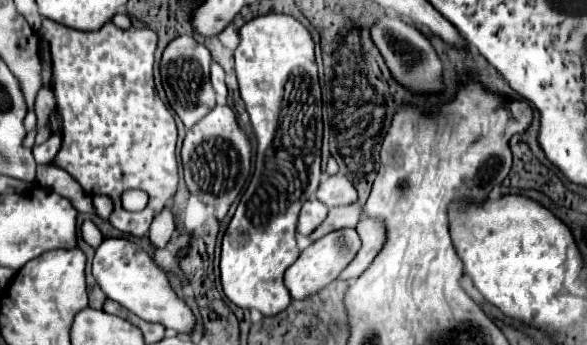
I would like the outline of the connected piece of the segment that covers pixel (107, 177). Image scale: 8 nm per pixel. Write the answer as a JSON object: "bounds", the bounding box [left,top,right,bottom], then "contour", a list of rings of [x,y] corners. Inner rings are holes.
{"bounds":[39,19,177,237],"contour":[[[43,19],[39,35],[49,43],[53,59],[53,89],[57,97],[57,111],[63,117],[63,143],[55,159],[55,167],[67,171],[89,195],[109,195],[115,201],[115,209],[109,223],[135,237],[145,237],[153,217],[171,203],[177,183],[177,127],[171,111],[159,99],[153,83],[153,53],[157,47],[157,35],[151,29],[119,29],[113,23],[103,25],[99,31],[75,31],[59,25],[57,21]],[[127,189],[141,189],[149,195],[149,203],[139,213],[129,213],[121,205],[121,195]]]}

